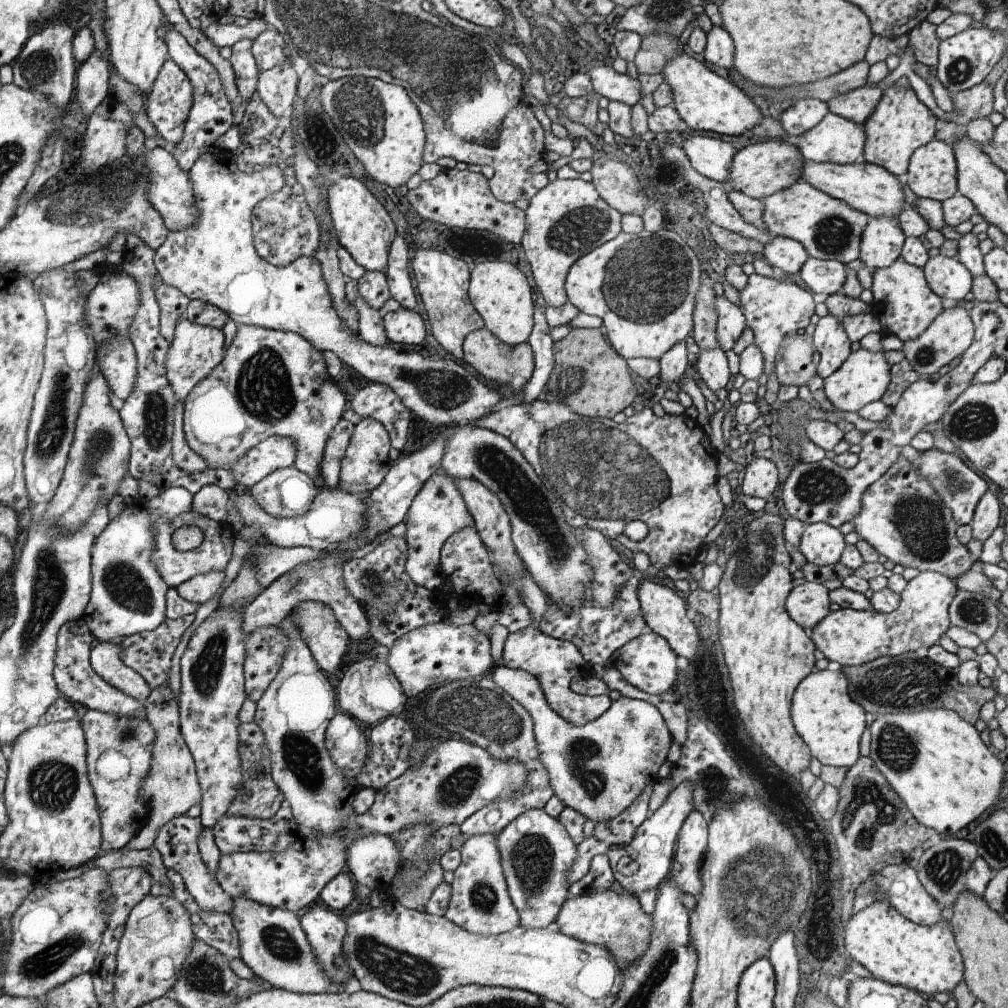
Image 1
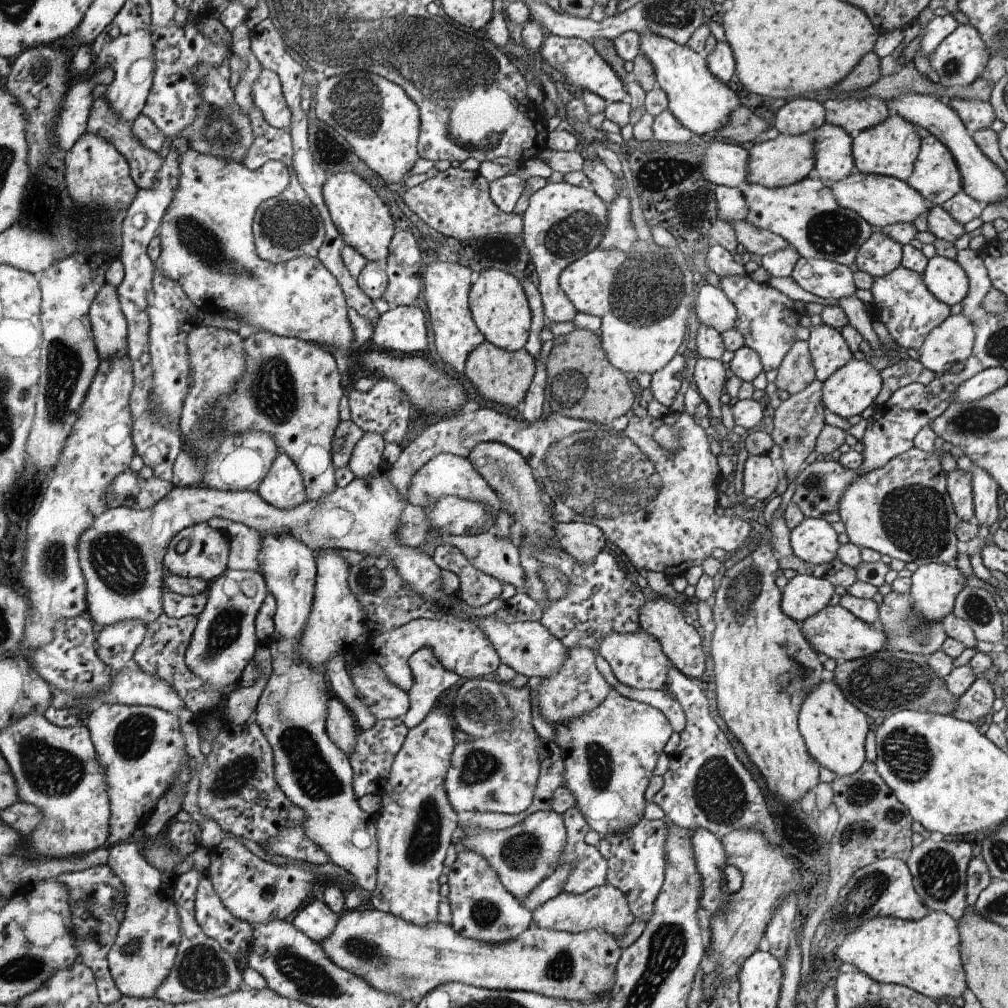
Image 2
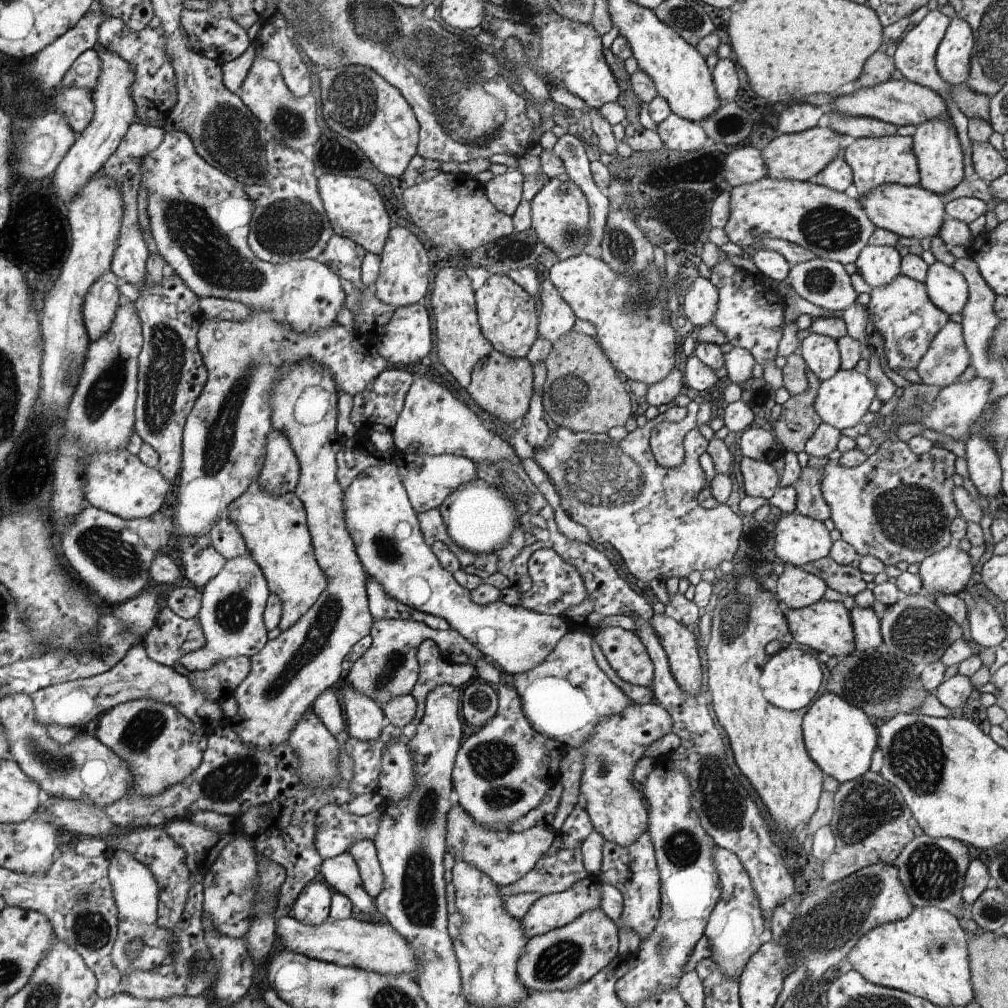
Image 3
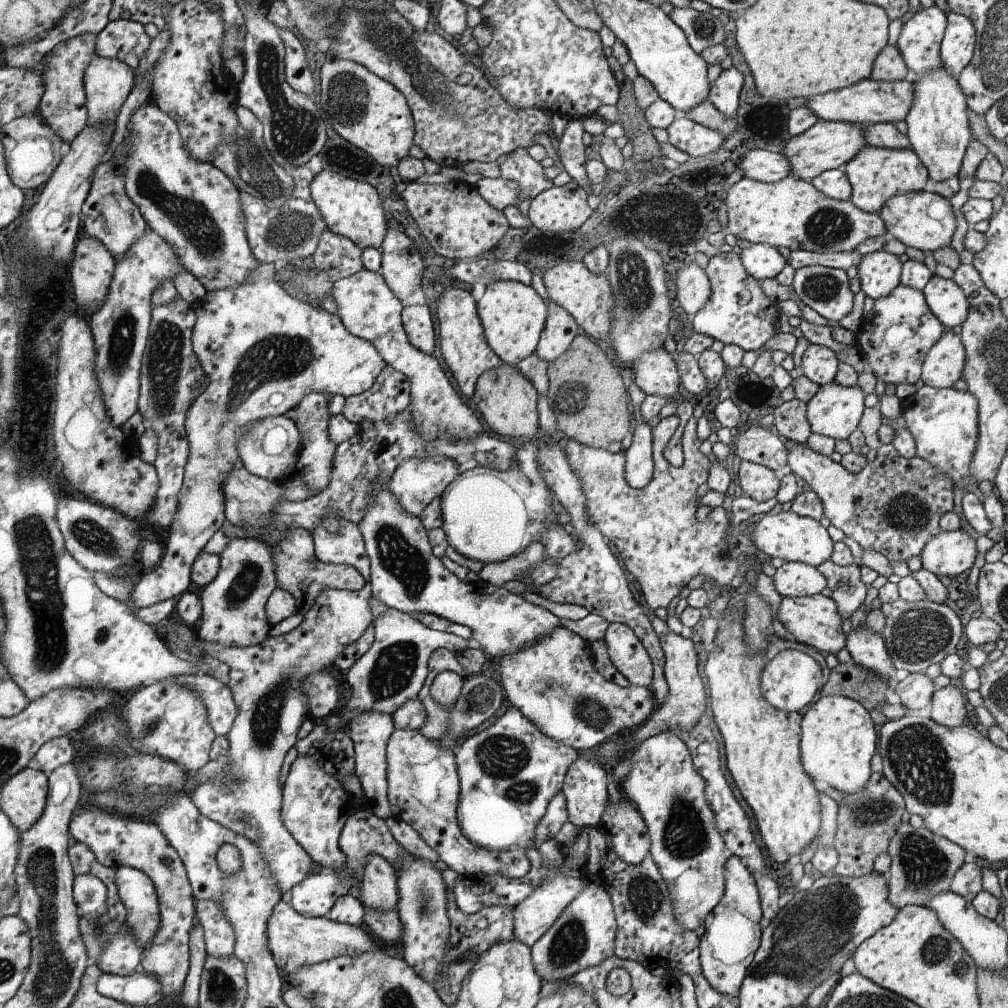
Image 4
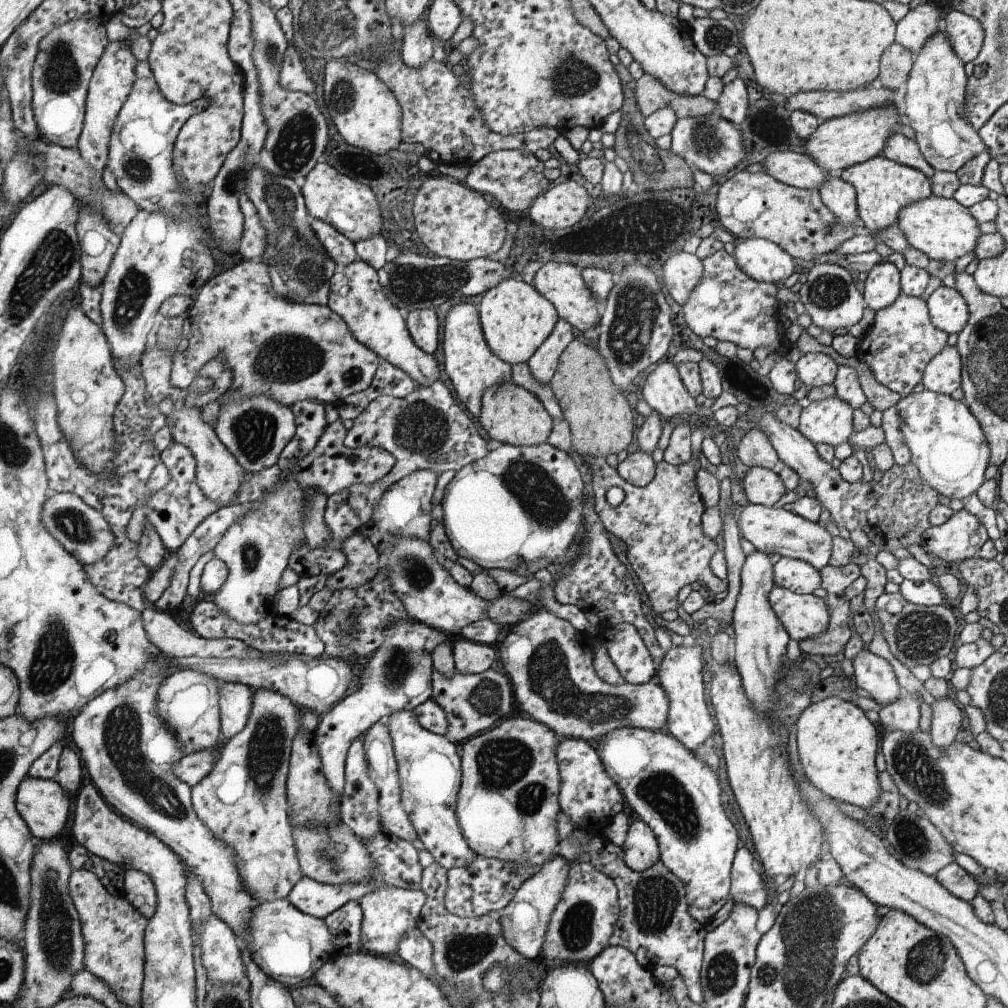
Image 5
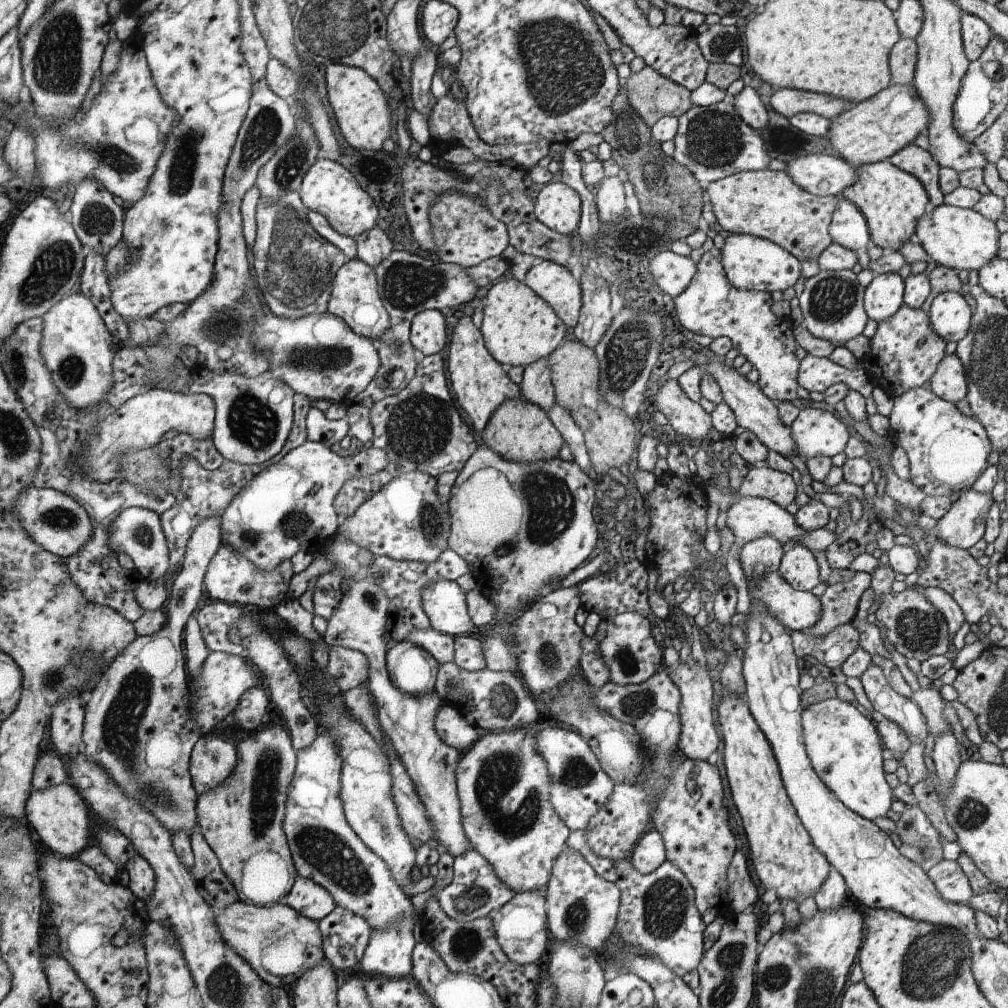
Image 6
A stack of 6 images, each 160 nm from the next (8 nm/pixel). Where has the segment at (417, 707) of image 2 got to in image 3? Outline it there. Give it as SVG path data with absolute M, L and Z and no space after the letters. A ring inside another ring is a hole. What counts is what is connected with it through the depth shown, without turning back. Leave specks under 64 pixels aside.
M430 639L418 646L416 658L419 662L419 675L411 694L418 703L418 709L416 709L414 720L401 728L405 740L410 740L416 734L416 729L424 716L427 694L433 688L440 685L461 686L463 688L472 676L476 676L474 665L452 662L449 657L441 653L437 644Z

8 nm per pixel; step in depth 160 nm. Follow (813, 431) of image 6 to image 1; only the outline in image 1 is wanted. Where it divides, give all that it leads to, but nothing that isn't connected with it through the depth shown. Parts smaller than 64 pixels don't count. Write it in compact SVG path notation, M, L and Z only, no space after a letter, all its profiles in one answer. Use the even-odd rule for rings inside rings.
M860 347L852 351L844 364L824 381L824 392L830 402L844 412L858 413L872 401L882 398L891 379L891 366L884 357L884 351L869 351Z

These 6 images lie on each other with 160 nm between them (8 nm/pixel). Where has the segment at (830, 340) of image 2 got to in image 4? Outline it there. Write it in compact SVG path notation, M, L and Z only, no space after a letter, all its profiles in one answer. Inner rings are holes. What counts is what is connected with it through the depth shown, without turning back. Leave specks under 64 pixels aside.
M810 343L798 367L805 378L822 386L835 380L839 364L832 349L823 344Z

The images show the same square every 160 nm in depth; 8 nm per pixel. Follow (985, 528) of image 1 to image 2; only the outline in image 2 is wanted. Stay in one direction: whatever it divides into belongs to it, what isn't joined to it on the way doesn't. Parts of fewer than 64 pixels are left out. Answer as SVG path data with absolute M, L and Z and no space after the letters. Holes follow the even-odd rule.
M974 465L971 469L973 479L974 521L978 526L992 526L998 516L998 487L999 484L981 466Z

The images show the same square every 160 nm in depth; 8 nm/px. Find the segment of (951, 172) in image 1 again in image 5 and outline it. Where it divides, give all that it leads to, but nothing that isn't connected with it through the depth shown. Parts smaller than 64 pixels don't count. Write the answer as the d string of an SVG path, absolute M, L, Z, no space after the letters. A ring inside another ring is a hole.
M944 28L926 40L922 50L915 55L906 87L902 93L902 112L910 120L916 142L926 162L937 171L956 173L971 158L982 154L986 145L972 124L964 118L967 74L965 64L952 50Z

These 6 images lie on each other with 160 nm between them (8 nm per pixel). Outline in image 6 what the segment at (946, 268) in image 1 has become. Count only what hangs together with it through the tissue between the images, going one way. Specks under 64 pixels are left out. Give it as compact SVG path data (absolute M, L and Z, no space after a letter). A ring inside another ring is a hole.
M959 292L936 296L929 313L932 328L944 342L960 342L972 324L972 312Z

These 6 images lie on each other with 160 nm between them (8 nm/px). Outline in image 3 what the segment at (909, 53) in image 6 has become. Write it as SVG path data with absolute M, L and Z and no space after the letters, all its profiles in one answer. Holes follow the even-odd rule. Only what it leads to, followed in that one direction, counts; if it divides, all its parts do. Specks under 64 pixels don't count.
M879 49L864 63L860 76L851 89L872 88L891 78L895 68L894 59Z

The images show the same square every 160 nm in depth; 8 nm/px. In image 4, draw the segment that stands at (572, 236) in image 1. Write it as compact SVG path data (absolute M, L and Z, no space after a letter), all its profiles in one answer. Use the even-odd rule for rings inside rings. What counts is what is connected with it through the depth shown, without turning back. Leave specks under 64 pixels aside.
M571 181L564 186L553 186L549 190L538 194L530 204L529 219L531 225L538 230L561 233L576 230L590 218L592 208L586 202L588 192L578 182ZM549 302L549 317L546 328L539 340L538 349L535 351L546 364L560 358L571 347L578 337L579 324L564 308Z

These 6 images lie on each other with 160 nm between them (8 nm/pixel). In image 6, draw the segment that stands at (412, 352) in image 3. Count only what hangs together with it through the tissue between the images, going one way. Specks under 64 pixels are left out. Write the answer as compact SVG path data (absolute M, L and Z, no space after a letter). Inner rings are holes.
M428 309L418 314L411 326L411 342L424 357L439 354L446 344L444 318L437 309Z

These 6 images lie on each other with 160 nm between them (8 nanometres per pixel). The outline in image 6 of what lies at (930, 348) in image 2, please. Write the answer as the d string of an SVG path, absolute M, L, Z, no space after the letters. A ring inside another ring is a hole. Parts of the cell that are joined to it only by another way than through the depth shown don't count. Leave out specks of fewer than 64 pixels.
M956 354L945 355L930 380L936 397L952 403L962 402L968 394L968 382L960 358Z

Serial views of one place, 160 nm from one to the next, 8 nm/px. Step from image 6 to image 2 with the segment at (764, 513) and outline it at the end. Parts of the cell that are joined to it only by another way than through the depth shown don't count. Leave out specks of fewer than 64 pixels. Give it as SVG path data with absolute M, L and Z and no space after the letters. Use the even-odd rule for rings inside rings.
M804 519L791 531L792 552L807 563L828 564L838 558L838 533L824 519Z

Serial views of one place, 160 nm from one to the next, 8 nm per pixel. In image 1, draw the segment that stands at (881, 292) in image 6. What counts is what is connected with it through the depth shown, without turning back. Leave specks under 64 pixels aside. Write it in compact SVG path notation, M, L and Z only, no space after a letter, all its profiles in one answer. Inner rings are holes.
M869 217L861 234L859 259L866 268L890 266L901 256L905 239L897 217Z

